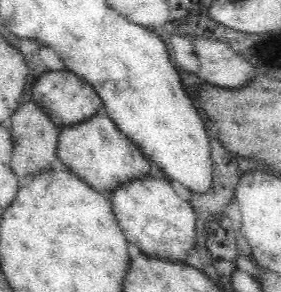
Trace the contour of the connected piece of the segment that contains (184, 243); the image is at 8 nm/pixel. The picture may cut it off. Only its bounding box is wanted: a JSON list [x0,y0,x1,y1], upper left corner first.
[109,176,196,263]

